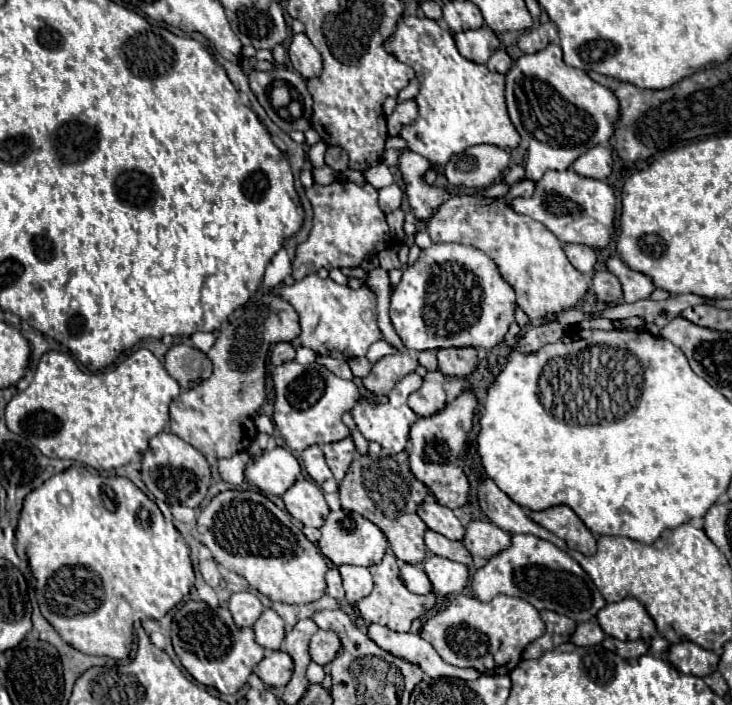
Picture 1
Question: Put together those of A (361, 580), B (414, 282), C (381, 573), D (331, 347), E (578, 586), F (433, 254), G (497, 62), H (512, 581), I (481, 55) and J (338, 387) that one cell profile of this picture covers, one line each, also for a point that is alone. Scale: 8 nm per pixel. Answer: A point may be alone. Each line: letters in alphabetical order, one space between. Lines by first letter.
A
B F
C
D
E H
G
I
J

